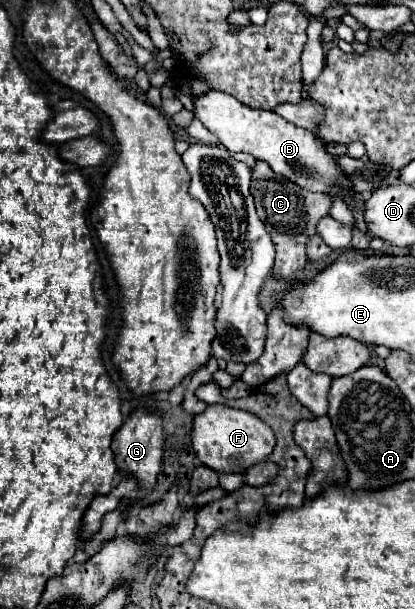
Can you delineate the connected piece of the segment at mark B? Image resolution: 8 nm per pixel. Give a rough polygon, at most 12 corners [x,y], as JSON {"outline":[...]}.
{"outline":[[224,92],[194,98],[228,152],[290,182],[364,206],[318,136]]}

